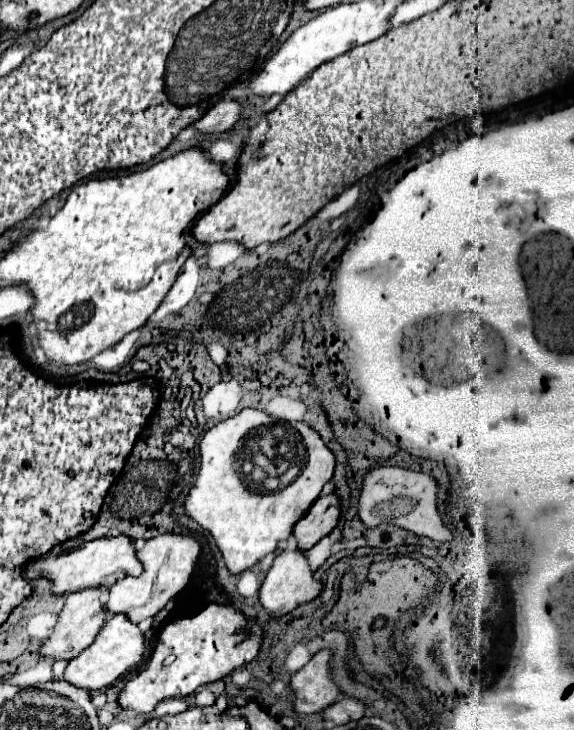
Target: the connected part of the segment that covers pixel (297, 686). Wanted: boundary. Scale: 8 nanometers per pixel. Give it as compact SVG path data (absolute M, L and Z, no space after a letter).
M324 648L290 678L290 688L296 694L294 710L298 714L322 712L342 696L340 686L334 682L330 662L332 650Z

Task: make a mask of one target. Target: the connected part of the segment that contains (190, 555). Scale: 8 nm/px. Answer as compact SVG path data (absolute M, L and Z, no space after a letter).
M162 534L156 538L150 538L140 550L138 558L144 564L144 572L134 578L128 576L120 582L116 582L108 592L108 602L104 600L104 606L108 612L124 612L132 622L142 622L146 618L154 618L168 600L172 600L178 592L182 592L198 564L198 558L202 554L202 544L196 536L190 534Z

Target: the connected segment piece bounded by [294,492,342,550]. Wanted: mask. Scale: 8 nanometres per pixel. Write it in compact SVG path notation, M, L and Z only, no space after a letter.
M330 492L326 496L320 496L308 514L294 526L294 536L298 538L298 548L300 550L310 550L320 538L330 534L342 512L342 502L336 492Z

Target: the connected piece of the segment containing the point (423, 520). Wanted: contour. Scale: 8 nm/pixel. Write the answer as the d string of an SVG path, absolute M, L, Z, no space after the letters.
M374 468L366 474L364 486L360 492L360 520L366 526L394 524L404 530L410 530L418 536L428 536L432 540L452 540L452 530L444 524L438 504L440 504L440 486L434 476L424 472L414 472L406 468Z

